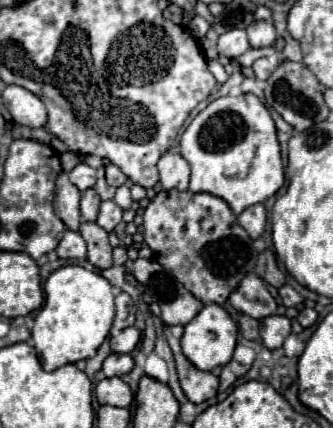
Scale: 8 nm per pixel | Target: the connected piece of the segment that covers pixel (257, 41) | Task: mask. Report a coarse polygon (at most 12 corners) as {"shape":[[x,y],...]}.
{"shape":[[253,21],[247,27],[249,43],[271,47],[277,31],[269,21]]}

